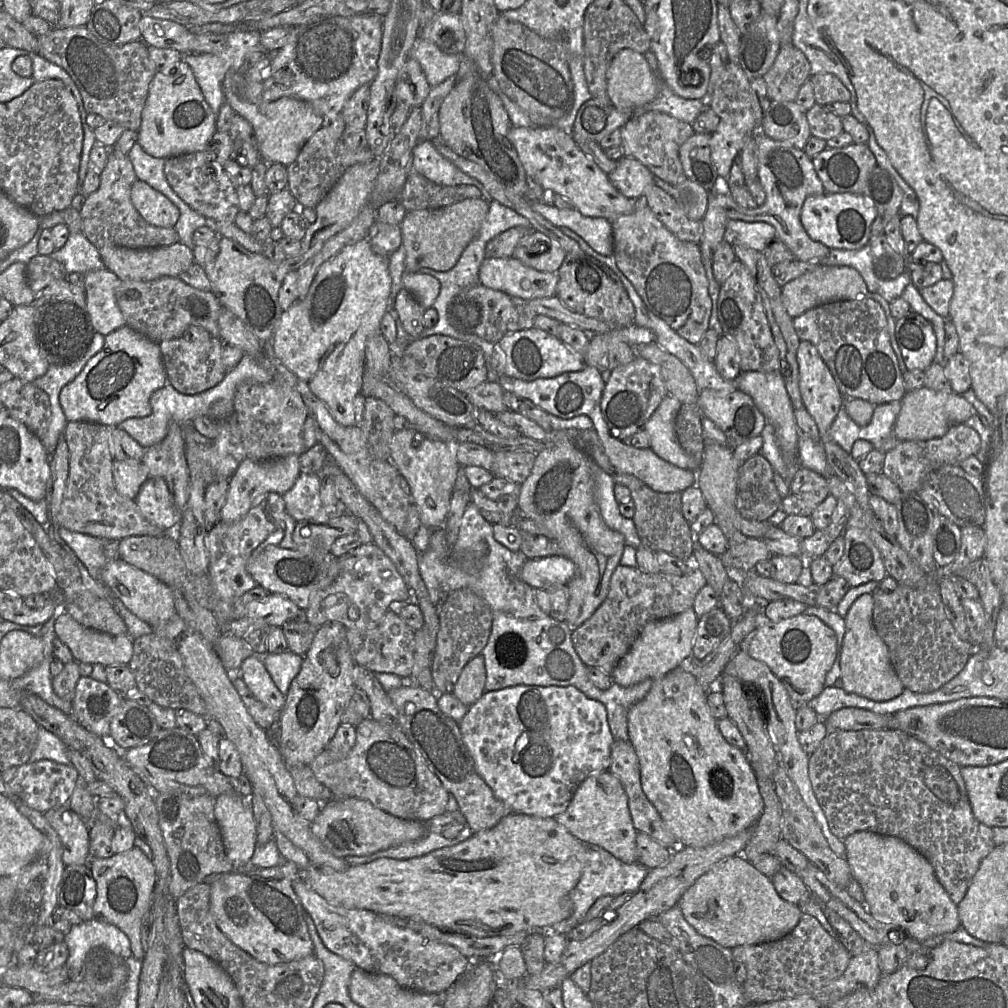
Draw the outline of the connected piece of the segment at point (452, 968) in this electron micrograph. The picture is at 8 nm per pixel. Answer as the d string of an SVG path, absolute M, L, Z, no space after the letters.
M300 878L292 882L292 887L302 907L311 916L325 947L366 972L388 975L406 989L441 993L470 966L469 959L451 945L432 941L413 930L389 924L368 910L333 906Z

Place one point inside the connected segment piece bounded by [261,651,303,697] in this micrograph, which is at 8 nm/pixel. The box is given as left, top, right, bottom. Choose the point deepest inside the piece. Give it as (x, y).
(283, 668)

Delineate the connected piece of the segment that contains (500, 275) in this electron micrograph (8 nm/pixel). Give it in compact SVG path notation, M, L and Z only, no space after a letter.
M514 257L485 258L479 268L479 284L523 300L556 296L557 272L540 272Z

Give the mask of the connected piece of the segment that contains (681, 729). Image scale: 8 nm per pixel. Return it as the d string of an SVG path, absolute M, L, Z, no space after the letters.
M679 666L654 679L647 695L628 711L628 741L639 761L642 790L684 847L701 848L735 836L753 827L764 810L764 800L747 754L729 744L721 734L707 704L708 691L691 672Z

